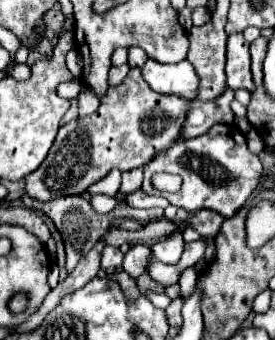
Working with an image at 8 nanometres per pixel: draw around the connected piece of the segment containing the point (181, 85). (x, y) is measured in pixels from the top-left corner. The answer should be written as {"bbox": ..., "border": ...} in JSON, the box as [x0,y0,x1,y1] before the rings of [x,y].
{"bbox":[141,59,199,100],"border":[[[147,59],[141,73],[143,73],[143,79],[149,83],[149,87],[157,93],[179,95],[189,100],[197,97],[199,77],[189,61],[181,61],[175,65],[163,65],[153,59]]]}

